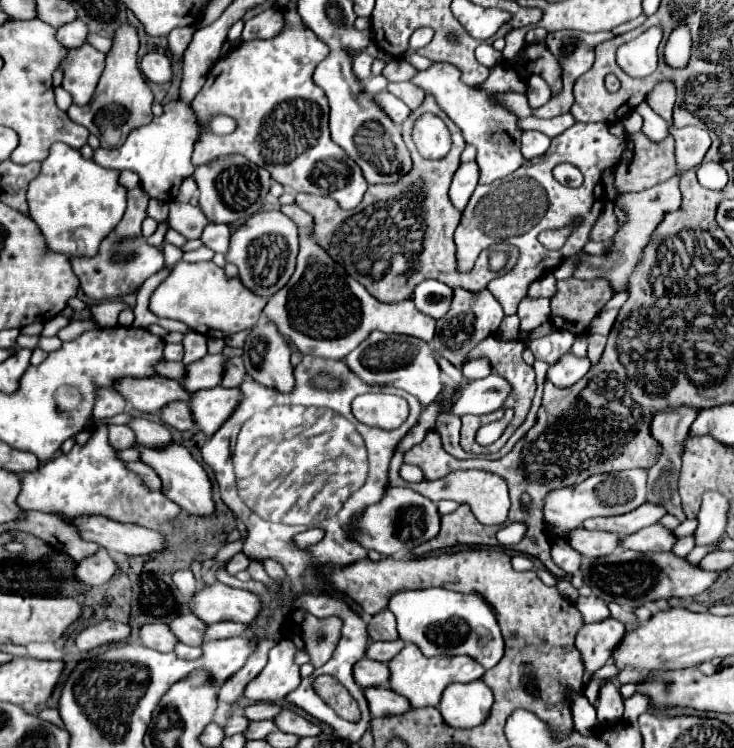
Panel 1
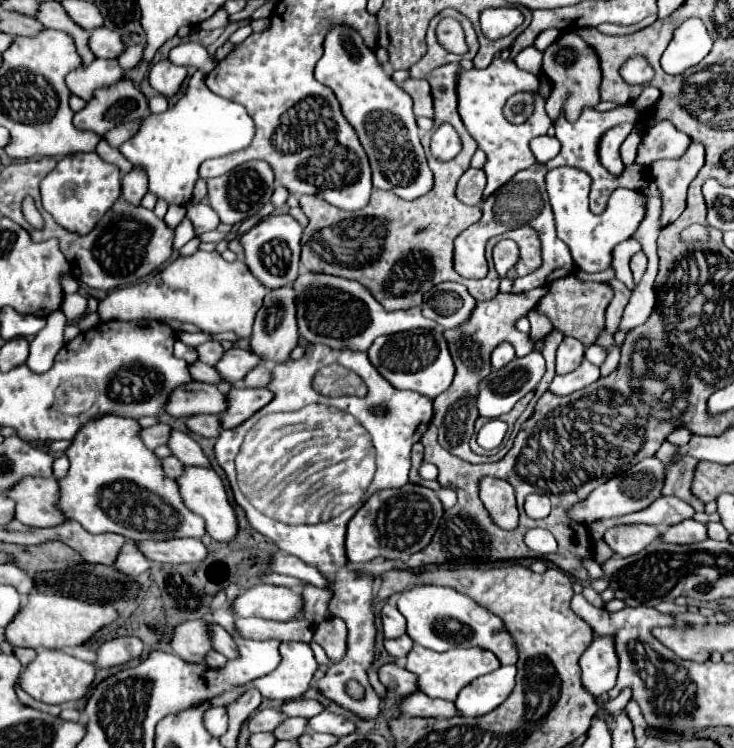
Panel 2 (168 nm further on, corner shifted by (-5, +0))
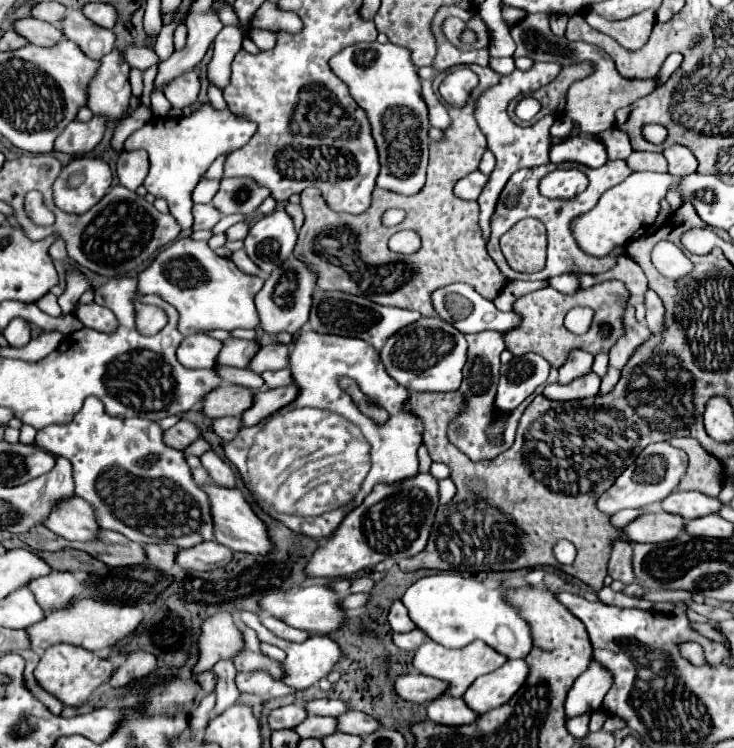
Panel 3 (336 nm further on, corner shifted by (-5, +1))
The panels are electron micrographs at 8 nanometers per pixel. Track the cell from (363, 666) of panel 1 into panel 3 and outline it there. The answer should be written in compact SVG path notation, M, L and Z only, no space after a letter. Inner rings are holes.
M406 673L398 675L394 681L396 693L412 703L428 703L434 697L440 697L448 685L444 681L420 675L420 673Z

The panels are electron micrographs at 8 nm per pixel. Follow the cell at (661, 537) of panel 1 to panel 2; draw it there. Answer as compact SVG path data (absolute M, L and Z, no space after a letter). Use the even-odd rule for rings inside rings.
M684 520L676 526L670 526L662 534L662 538L664 542L672 542L672 544L694 544L694 542L702 542L708 538L708 528L702 522Z

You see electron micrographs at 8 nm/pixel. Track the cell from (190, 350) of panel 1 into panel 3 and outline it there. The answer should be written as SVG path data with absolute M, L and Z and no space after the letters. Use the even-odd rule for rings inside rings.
M226 339L222 341L222 349L218 353L218 365L230 365L230 367L246 367L248 361L256 355L256 341L244 341L244 339Z

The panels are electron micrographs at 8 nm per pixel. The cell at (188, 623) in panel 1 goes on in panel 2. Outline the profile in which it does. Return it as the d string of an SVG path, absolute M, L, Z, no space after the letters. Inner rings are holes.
M210 624L210 636L212 636L212 644L214 644L214 650L224 654L226 658L236 658L236 642L234 638L218 624Z

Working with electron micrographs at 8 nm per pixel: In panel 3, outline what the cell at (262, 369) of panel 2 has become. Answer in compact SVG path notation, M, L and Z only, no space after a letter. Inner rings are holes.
M280 369L280 371L264 371L260 375L264 379L266 387L282 387L282 385L290 385L292 377L288 373L288 369Z

